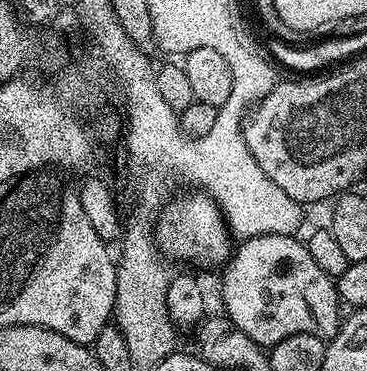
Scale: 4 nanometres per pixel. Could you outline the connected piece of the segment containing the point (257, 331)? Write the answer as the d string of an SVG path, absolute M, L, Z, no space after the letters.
M261 234L249 236L232 251L223 272L223 308L227 319L233 321L253 342L273 346L293 334L313 334L325 342L337 335L341 323L341 301L336 281L309 254L306 243L298 235Z

